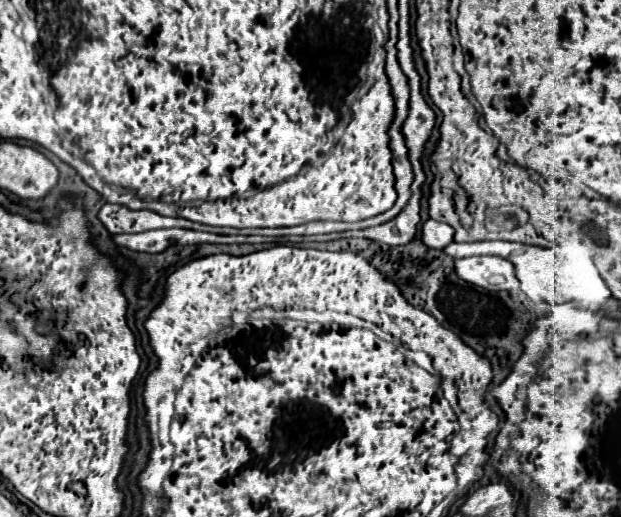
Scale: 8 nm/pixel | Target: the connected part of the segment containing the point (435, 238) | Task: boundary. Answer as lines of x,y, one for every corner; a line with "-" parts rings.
427,220
423,224
423,230
421,230
421,240
425,246
429,248
439,248
443,250
449,242
453,242
453,228
445,222
437,222
437,220

